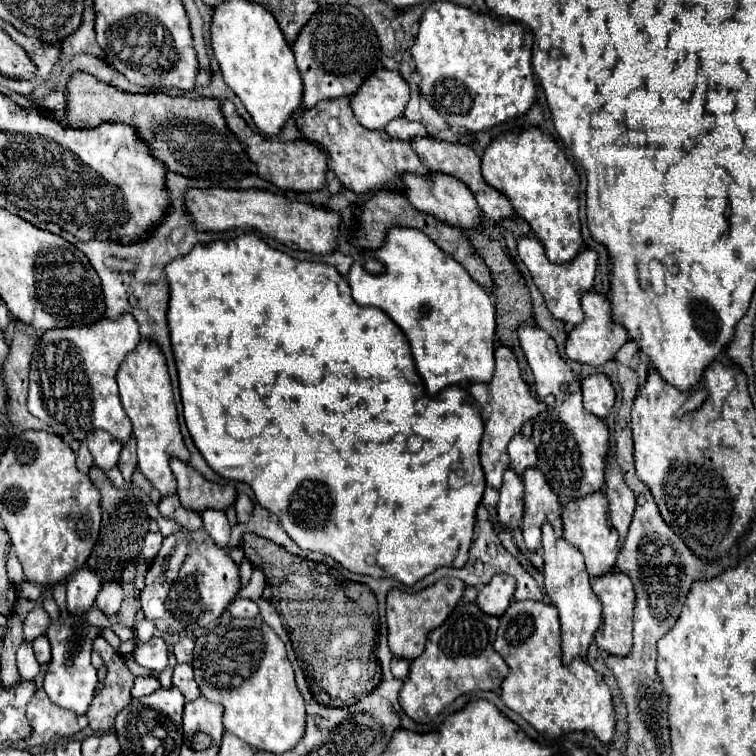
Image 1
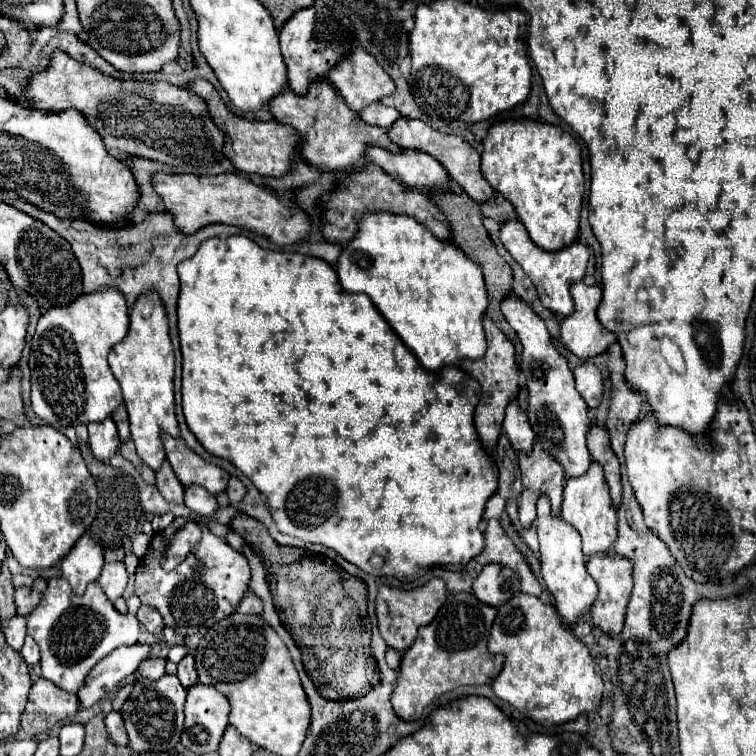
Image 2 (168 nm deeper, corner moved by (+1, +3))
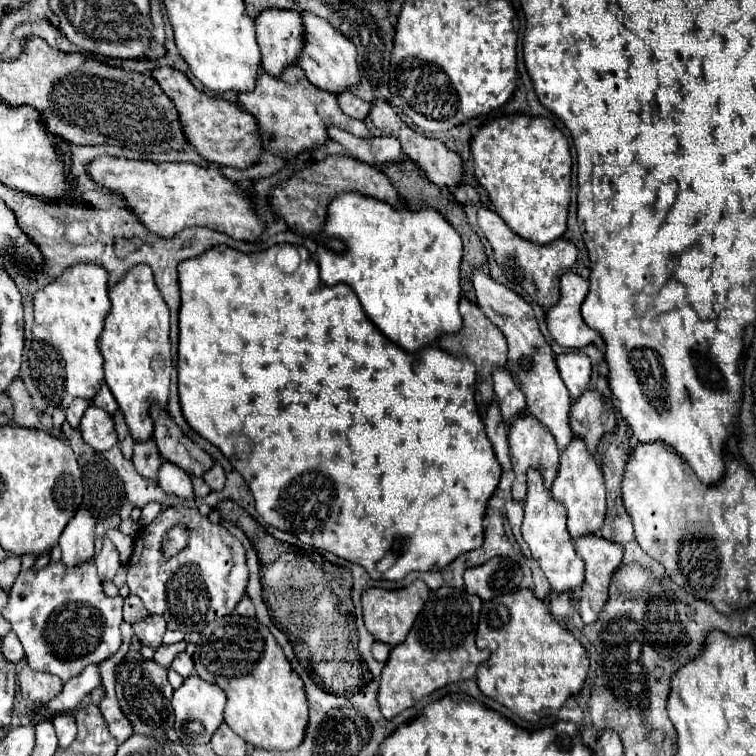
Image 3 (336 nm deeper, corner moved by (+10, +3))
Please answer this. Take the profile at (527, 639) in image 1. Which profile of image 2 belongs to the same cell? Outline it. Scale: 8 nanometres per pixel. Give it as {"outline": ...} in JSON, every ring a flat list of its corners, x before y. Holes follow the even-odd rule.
{"outline":[[515,593,511,601,497,607,487,647,505,655,505,665,491,683,495,695,535,723,545,727,561,725,599,707,603,681,597,663,583,641,571,629,565,629,551,603,543,603,535,595]]}

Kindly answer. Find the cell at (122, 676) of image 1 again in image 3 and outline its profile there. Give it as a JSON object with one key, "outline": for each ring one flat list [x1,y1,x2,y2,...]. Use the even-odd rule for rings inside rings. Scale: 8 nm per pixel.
{"outline":[[180,641,180,643,174,643,174,645,162,645,156,653,154,653,154,661,158,661,164,669,170,669,170,663,172,659,186,649,186,643]]}

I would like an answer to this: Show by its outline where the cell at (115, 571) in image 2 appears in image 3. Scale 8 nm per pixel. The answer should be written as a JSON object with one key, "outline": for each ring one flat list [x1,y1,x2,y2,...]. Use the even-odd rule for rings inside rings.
{"outline":[[104,539,102,543,102,551,94,557,94,563,98,567,98,577,102,581,112,581,118,567,120,567,120,559,118,559,118,549,114,547,114,543,110,539]]}

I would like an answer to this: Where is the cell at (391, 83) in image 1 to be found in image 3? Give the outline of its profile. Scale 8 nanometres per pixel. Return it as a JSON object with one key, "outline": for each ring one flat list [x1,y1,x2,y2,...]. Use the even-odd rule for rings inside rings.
{"outline":[[302,13,304,15,304,25,306,25,306,49,302,51,302,57,298,57,298,65,304,69,306,77,310,79,312,85,318,89,324,89,328,93,340,95,344,91,350,91,360,83,360,69,356,63,356,49,354,43,348,41,338,29,334,29,328,21,322,21,316,15]]}

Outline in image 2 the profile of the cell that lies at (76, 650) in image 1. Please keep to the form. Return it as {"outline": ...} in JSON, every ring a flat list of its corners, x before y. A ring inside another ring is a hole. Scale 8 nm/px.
{"outline":[[55,577,47,581,47,589,41,593,41,601,37,605,37,609,31,611,31,615,27,617,27,633,35,639,35,643,41,649,41,669,43,669,43,677,53,681,57,687,61,687,63,691,69,693,77,693,77,689,83,685,87,673,105,657,109,655,113,649,121,647,121,645,135,645,139,639,139,621,135,615,127,613,119,613,111,601,107,601,107,595,103,593,103,589,99,589,99,581,93,581,91,585,87,585,83,595,75,595,67,583,67,579,63,577]]}

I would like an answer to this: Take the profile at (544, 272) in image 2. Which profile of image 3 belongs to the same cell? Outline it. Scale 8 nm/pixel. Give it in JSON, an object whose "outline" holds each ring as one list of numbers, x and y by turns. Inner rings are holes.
{"outline":[[490,209,478,211,478,225,484,231,486,239,490,241,490,245,494,249,494,259,502,267,504,275,508,279,518,281,528,291,532,301,536,301,540,307,554,307,560,299,560,281,558,279,574,267,576,255,578,255,576,247,566,239,556,239,550,245,530,243,530,241,518,237,516,233,512,233,508,229,508,225,502,221,502,217]]}

